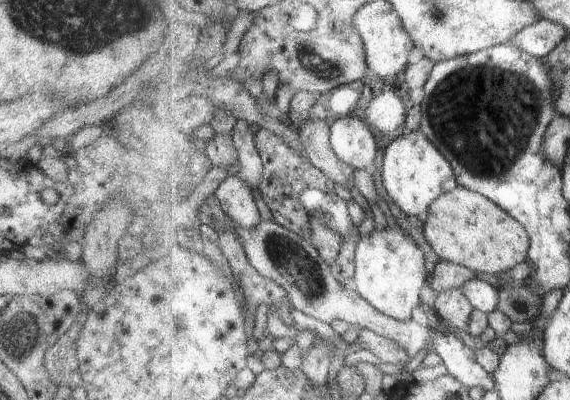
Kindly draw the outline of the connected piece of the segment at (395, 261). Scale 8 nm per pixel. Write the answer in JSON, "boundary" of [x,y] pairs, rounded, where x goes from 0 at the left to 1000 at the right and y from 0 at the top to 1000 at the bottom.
{"boundary":[[[695,560],[670,578],[660,573],[630,605],[625,638],[623,720],[675,788],[714,803],[739,765],[739,728],[753,708],[746,633],[711,568]]]}

